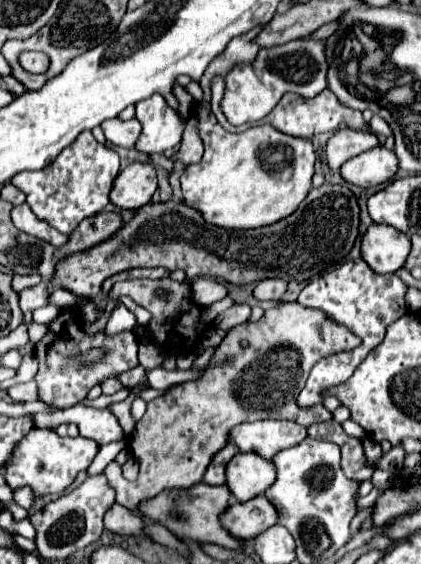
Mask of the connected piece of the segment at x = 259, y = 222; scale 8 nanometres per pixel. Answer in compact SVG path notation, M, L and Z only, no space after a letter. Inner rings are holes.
M258 25L248 33L234 37L226 49L214 57L214 61L210 61L206 73L200 77L200 87L204 93L202 101L194 103L194 115L198 117L198 135L206 149L200 163L188 165L184 169L180 177L182 195L184 203L198 209L208 223L224 229L256 229L272 225L294 213L294 209L298 209L298 205L312 189L316 153L310 139L286 135L272 125L256 125L242 133L228 133L218 125L216 117L210 111L210 79L216 75L226 77L226 73L236 63L252 63L260 49L260 45L254 43L254 37L258 37L262 29L264 25ZM266 157L280 157L280 163L268 163L272 169L266 169ZM222 161L228 161L228 173L224 179L220 173Z

